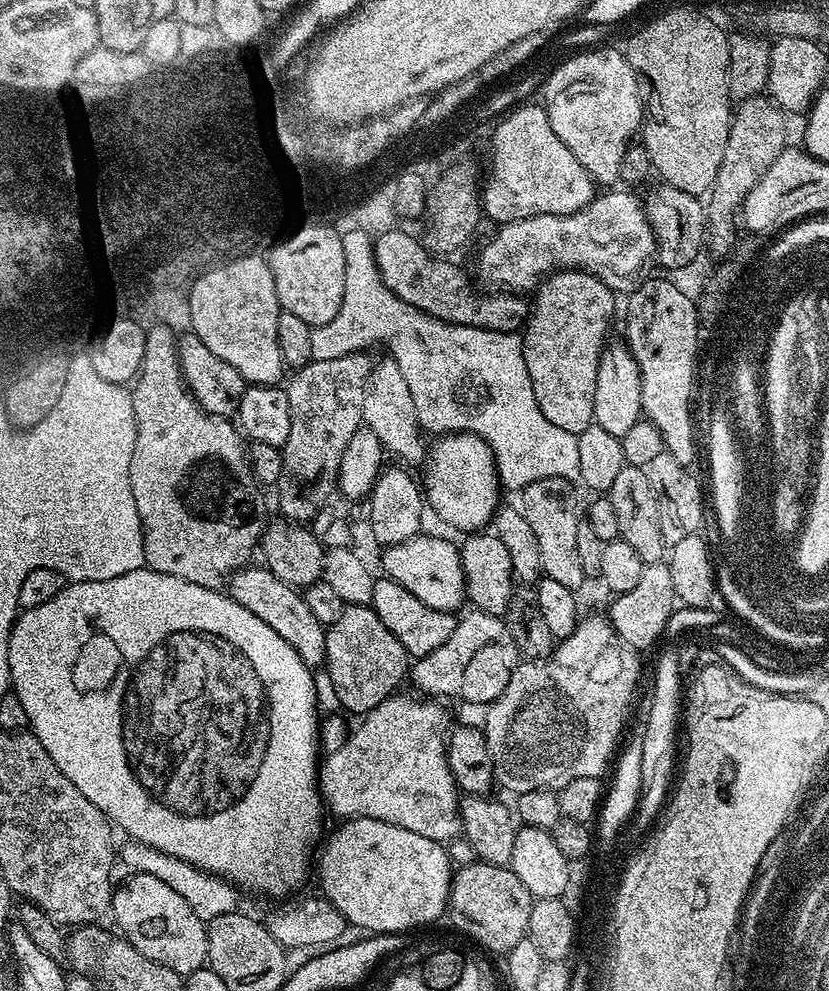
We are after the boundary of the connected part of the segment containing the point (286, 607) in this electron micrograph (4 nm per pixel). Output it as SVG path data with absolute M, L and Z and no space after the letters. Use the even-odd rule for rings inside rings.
M245 566L232 573L226 584L232 599L246 606L250 614L258 614L258 618L262 618L262 622L266 622L270 630L275 630L281 638L286 638L286 642L294 648L306 667L319 669L324 664L326 654L325 625L320 624L318 618L314 618L314 614L310 614L310 606L306 606L303 595L297 589L274 578L267 566L252 567Z

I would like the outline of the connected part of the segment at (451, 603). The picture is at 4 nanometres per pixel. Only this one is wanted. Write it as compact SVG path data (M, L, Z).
M421 534L410 538L404 544L395 544L389 548L384 548L380 564L384 567L383 575L389 580L398 582L398 586L402 586L402 590L410 590L410 594L414 594L414 598L418 598L418 602L426 602L426 606L430 606L434 610L442 610L443 612L455 613L456 607L460 603L465 603L465 586L463 563L460 560L460 548L456 544L452 545L450 541L443 540L440 536L427 536Z

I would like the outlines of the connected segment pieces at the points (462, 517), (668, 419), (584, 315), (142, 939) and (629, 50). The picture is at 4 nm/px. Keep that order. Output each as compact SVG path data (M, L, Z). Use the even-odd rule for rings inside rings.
M449 432L437 435L433 440L436 441L433 444L431 441L426 452L426 459L423 461L425 462L424 480L422 479L422 491L431 515L433 512L442 523L457 528L462 532L461 534L479 533L487 529L501 503L500 492L502 493L500 475L496 473L496 459L490 446L485 440L469 432Z
M645 279L627 300L628 317L622 336L640 371L643 415L658 426L678 462L695 465L697 460L692 456L692 438L685 414L688 381L695 368L692 364L695 323L691 307L671 279Z
M561 270L544 277L535 296L522 328L530 386L534 386L538 410L549 422L579 434L593 424L595 380L617 297L595 274L579 270Z
M131 873L124 885L112 893L111 919L116 919L115 927L119 935L146 958L156 964L170 966L170 970L187 974L205 967L208 959L208 930L205 921L190 910L186 898L170 890L166 882L154 878L154 874ZM120 927L120 928L119 928Z
M674 12L646 28L634 40L626 40L624 55L640 81L646 123L642 128L642 143L649 155L651 171L663 183L691 196L711 193L726 138L730 134L734 101L728 95L729 35L719 30L709 19L700 20L694 12Z

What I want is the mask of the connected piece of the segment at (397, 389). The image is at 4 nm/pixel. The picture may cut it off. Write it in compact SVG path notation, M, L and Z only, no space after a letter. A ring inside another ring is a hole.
M390 358L373 363L372 372L368 376L368 390L362 402L364 424L367 431L375 434L385 451L396 456L420 456L426 452L426 440L422 429L416 422L414 398L410 398L410 386L406 386L406 378L402 378L402 370L398 362Z

